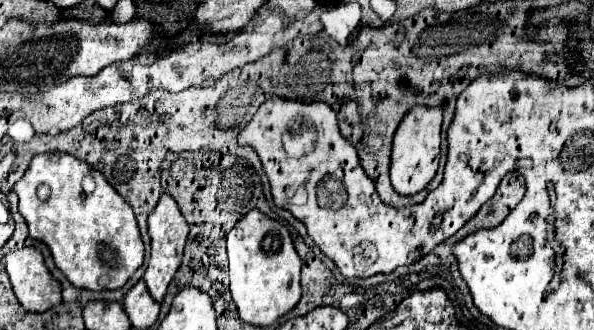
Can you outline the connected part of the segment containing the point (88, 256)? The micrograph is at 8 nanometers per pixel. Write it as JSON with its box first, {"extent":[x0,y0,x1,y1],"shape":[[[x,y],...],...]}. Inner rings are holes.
{"extent":[16,152,144,292],"shape":[[[64,152],[36,154],[22,180],[16,182],[16,194],[20,198],[20,214],[28,224],[30,236],[42,240],[50,248],[56,268],[72,286],[94,292],[116,290],[122,288],[142,266],[144,244],[132,208],[108,184],[108,180],[100,176],[100,172],[94,176],[82,160]],[[84,178],[94,178],[96,188],[92,192],[84,192]],[[40,184],[50,186],[48,200],[38,198],[36,190]],[[102,250],[108,250],[112,260],[106,260]]]}

